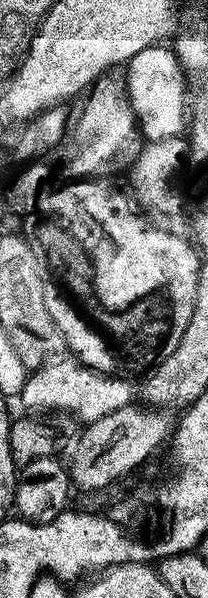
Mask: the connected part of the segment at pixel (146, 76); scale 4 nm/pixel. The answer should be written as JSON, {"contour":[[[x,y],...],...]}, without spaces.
{"contour":[[[161,43],[152,45],[150,49],[139,51],[139,55],[130,58],[123,72],[123,84],[128,90],[130,106],[133,108],[133,116],[137,118],[142,138],[146,142],[180,138],[187,129],[187,77],[175,60],[172,50]]]}

